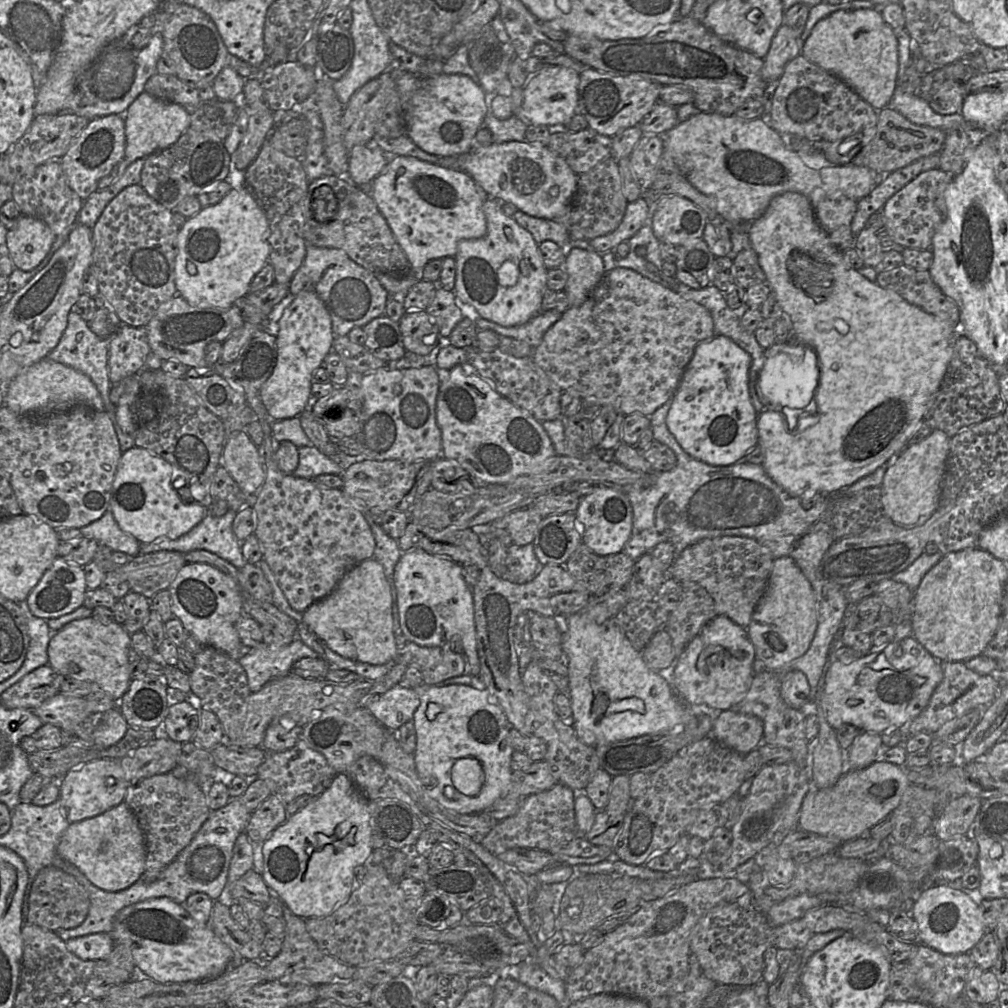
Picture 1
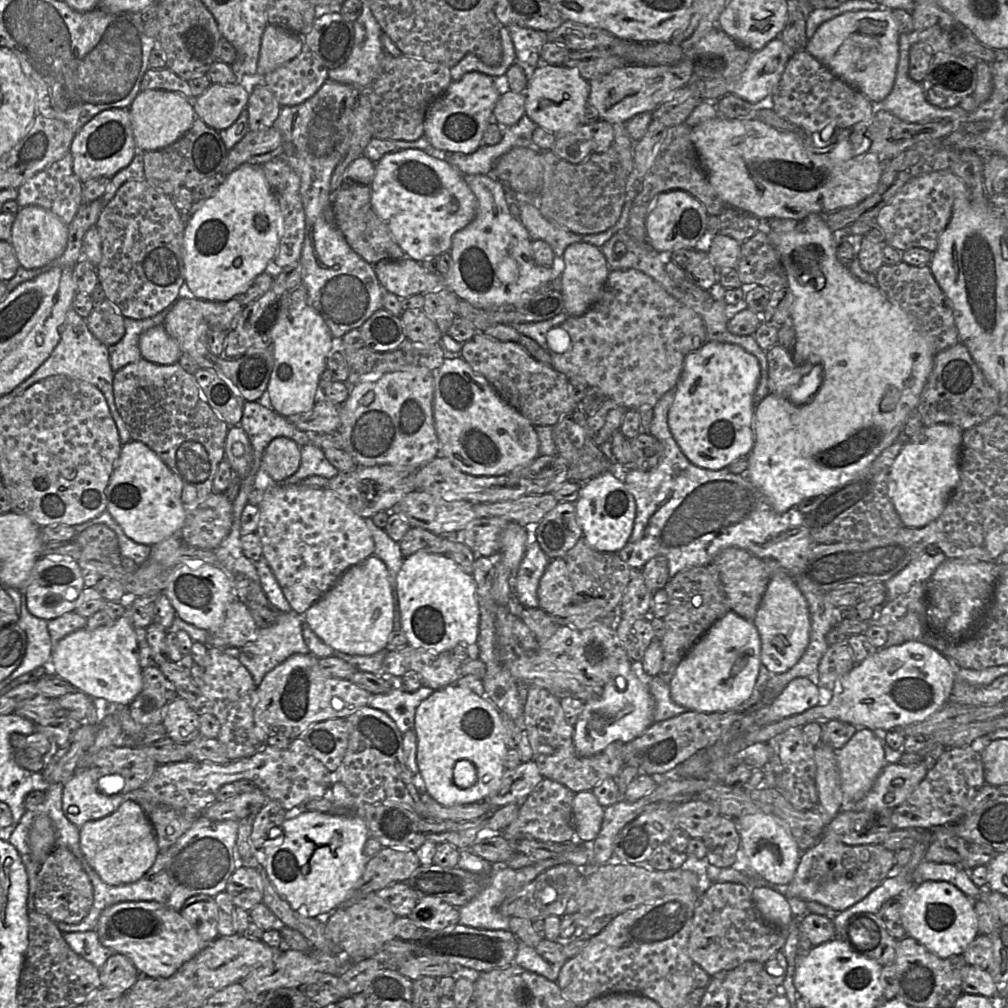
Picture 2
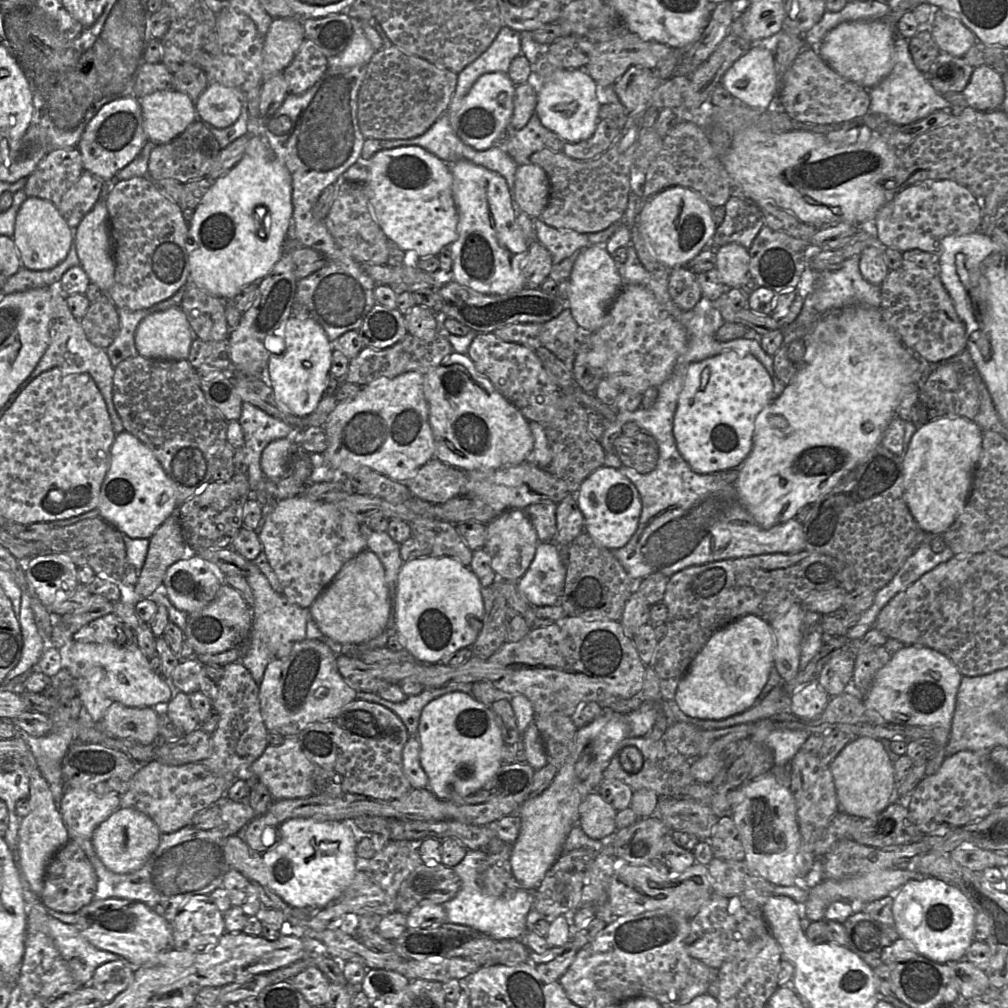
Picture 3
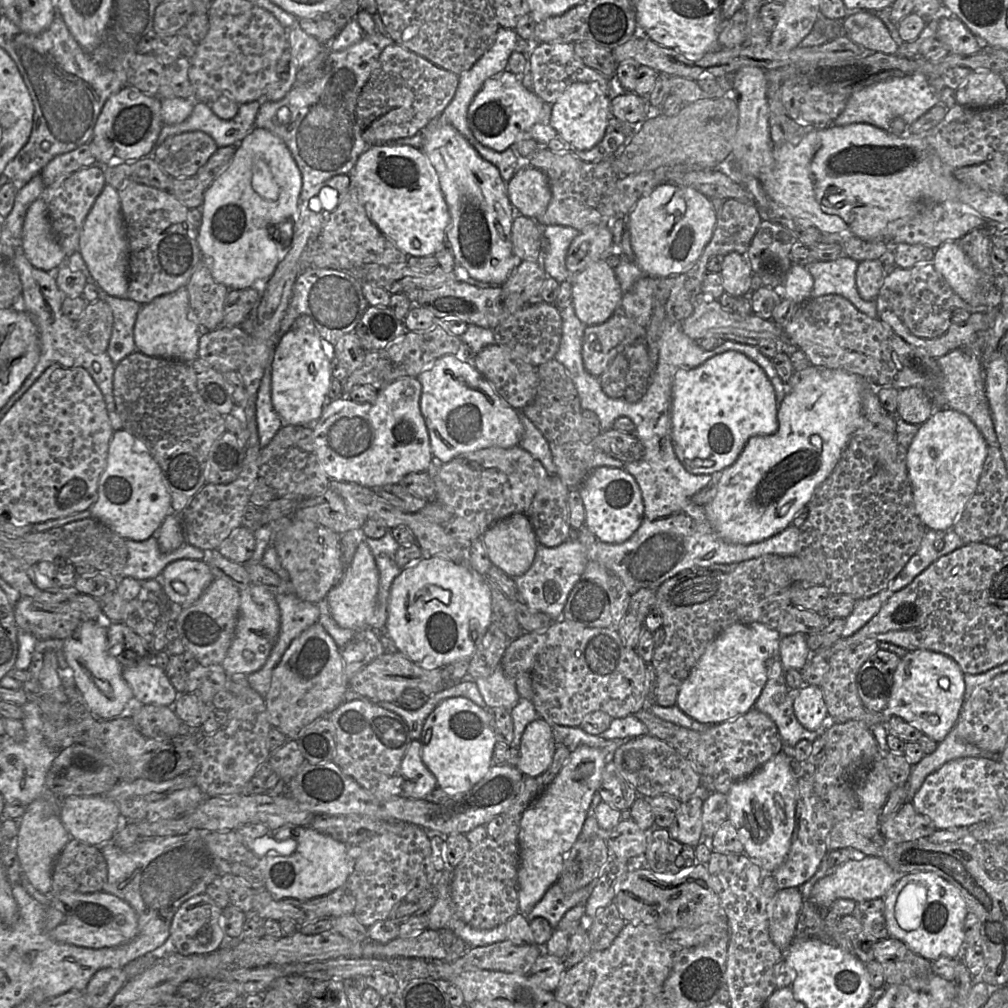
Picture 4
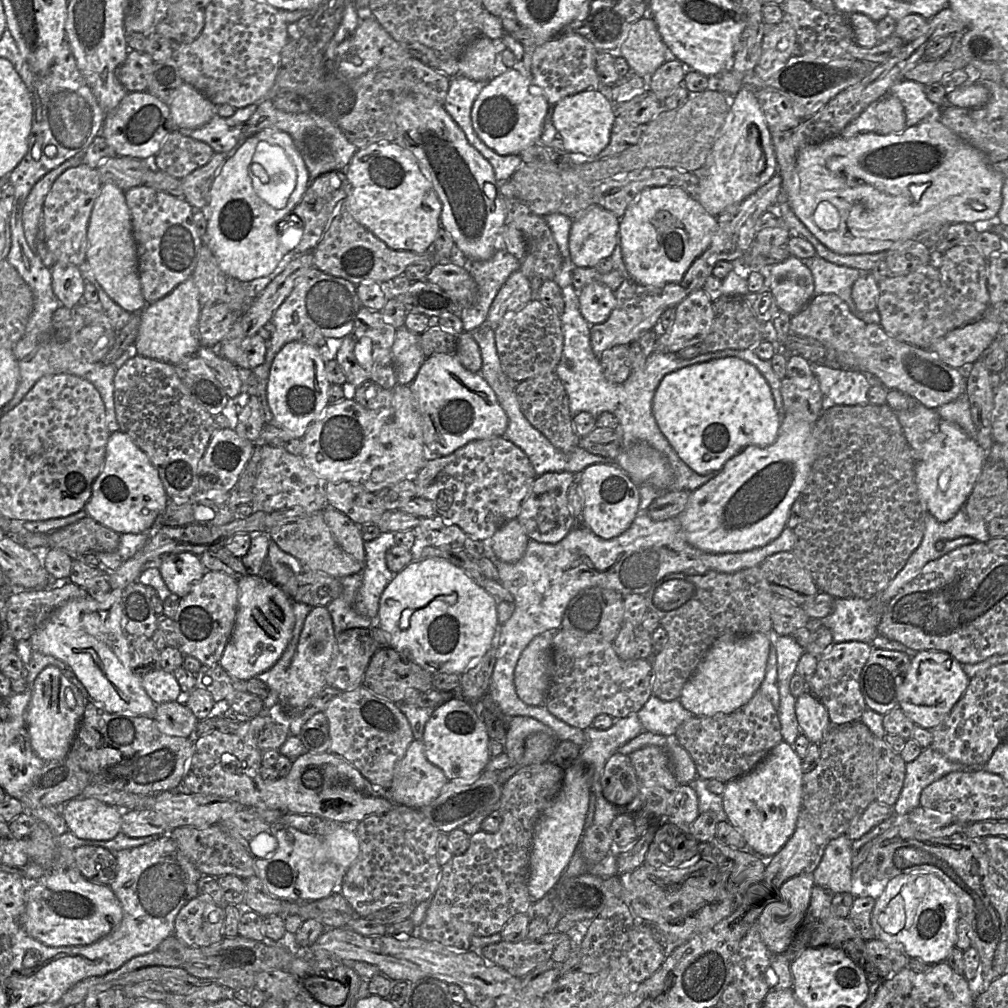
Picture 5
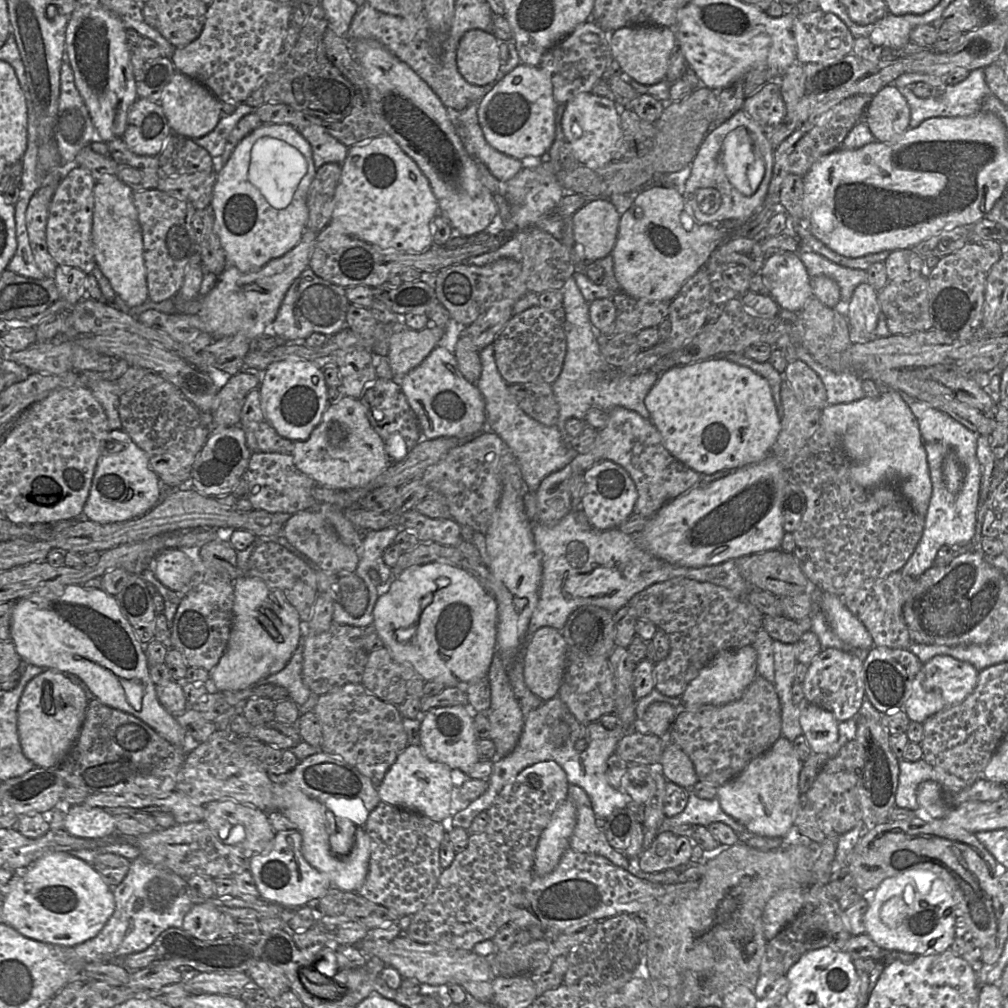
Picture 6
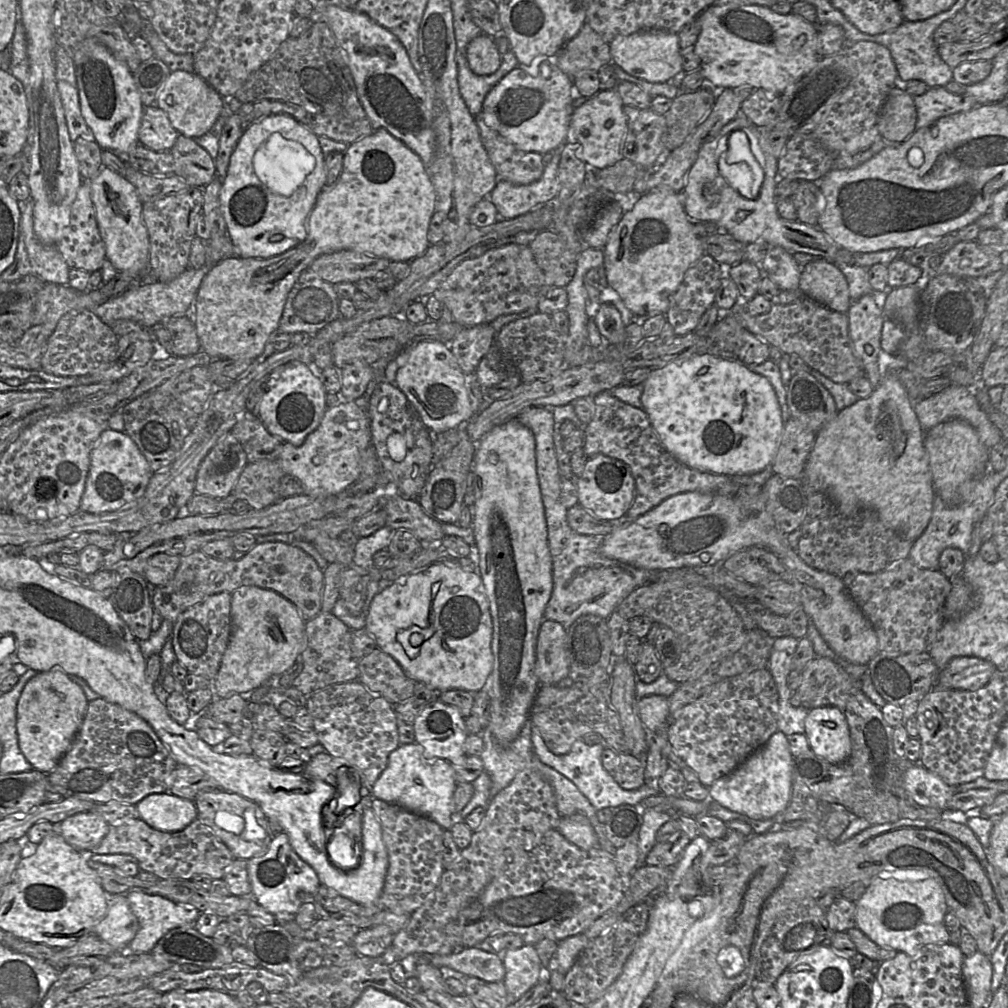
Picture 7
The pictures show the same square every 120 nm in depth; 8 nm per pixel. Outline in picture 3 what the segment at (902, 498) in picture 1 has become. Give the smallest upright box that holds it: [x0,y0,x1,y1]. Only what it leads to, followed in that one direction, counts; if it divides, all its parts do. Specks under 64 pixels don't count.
[902,417,982,535]

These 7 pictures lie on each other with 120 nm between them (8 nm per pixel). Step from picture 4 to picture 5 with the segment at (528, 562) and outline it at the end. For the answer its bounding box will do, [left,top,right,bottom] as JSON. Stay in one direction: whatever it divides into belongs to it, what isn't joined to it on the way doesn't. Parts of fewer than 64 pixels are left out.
[489,519,529,563]

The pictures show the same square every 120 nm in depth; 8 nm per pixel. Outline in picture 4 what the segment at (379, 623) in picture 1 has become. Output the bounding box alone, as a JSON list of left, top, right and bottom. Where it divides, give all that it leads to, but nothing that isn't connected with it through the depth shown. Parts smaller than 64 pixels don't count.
[325,540,379,631]

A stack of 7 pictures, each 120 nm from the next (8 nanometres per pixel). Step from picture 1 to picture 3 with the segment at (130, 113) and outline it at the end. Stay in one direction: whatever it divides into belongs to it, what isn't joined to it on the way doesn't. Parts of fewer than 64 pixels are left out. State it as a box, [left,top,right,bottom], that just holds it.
[138,90,197,145]

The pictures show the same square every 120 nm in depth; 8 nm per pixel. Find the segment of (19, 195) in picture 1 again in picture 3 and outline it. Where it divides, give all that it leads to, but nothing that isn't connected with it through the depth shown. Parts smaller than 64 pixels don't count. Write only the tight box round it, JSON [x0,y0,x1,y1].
[23,147,83,207]

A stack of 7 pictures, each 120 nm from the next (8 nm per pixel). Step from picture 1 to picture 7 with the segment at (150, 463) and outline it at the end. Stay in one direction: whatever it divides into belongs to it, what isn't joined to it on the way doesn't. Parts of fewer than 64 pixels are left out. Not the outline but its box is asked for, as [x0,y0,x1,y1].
[80,429,153,513]

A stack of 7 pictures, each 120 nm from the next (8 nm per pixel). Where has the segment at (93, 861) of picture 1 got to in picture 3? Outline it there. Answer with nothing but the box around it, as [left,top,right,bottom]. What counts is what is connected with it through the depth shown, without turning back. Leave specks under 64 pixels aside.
[92,808,162,874]

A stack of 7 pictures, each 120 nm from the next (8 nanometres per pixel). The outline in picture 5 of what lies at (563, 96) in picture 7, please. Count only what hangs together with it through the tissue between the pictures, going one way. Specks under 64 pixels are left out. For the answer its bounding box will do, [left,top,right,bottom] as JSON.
[471,67,549,155]

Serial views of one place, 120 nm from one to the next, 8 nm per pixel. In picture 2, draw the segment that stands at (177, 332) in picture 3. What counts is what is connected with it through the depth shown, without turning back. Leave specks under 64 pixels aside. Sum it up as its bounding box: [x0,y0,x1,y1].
[139,324,182,365]

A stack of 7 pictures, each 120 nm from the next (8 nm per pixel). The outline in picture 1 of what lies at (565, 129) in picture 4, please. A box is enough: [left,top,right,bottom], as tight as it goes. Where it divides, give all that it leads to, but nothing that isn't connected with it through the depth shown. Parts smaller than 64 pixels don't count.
[522,66,579,125]

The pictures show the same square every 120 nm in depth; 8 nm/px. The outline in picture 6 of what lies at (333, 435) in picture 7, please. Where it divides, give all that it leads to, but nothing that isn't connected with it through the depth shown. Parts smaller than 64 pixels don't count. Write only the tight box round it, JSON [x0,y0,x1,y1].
[291,396,392,490]

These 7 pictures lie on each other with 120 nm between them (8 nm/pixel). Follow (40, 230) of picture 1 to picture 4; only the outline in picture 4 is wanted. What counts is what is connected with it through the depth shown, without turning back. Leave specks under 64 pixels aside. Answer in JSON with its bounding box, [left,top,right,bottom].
[21,197,68,272]

